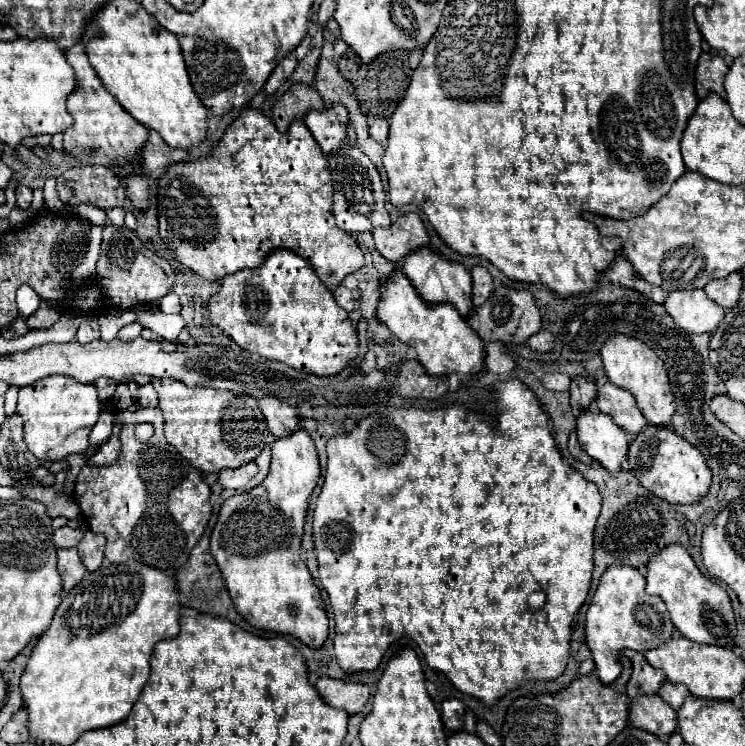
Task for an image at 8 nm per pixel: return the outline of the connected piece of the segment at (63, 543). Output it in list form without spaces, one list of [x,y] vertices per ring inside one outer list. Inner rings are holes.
[[[63,526],[59,530],[55,530],[53,540],[57,544],[57,548],[75,548],[79,544],[79,538],[83,538],[81,530],[73,530],[69,526]]]

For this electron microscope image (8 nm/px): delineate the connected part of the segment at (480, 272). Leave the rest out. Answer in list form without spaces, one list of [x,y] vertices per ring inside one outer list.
[[[475,266],[471,270],[471,276],[473,276],[473,304],[475,308],[479,308],[493,292],[493,278],[483,266]]]

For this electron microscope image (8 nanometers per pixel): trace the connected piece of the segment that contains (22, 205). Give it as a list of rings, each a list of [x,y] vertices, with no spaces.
[[[17,186],[15,188],[15,198],[17,198],[17,208],[19,210],[27,210],[31,206],[31,194],[33,190],[27,186]]]

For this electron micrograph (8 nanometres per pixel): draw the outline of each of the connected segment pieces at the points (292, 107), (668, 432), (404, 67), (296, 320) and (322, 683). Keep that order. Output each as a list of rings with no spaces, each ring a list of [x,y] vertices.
[[[293,84],[289,92],[285,92],[273,106],[273,122],[279,132],[287,132],[293,120],[303,120],[309,110],[323,108],[323,98],[315,92],[315,88],[305,84]]]
[[[649,426],[637,434],[629,446],[625,468],[631,470],[651,494],[669,504],[695,504],[709,492],[711,486],[711,470],[701,452],[671,428]]]
[[[347,50],[343,54],[337,68],[343,74],[343,78],[347,78],[353,84],[355,96],[359,100],[363,114],[375,114],[379,118],[389,118],[395,112],[395,108],[397,108],[399,100],[403,98],[405,88],[409,84],[409,76],[411,76],[407,58],[409,58],[407,54],[395,52],[395,54],[383,54],[377,60],[373,60],[371,64],[363,64],[361,58],[353,50]]]
[[[289,250],[271,252],[259,270],[241,270],[223,278],[207,310],[211,322],[243,350],[285,362],[301,372],[337,376],[359,354],[357,330],[347,310],[337,306],[311,264]]]
[[[319,678],[315,688],[317,688],[319,696],[323,696],[325,704],[329,704],[333,708],[341,708],[349,716],[361,714],[369,700],[369,688],[365,684],[341,682],[335,678]]]

